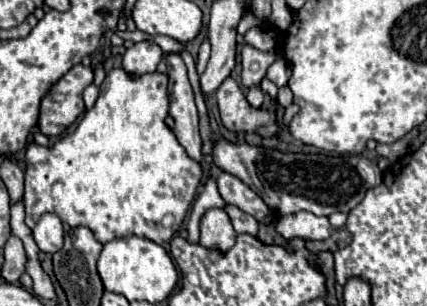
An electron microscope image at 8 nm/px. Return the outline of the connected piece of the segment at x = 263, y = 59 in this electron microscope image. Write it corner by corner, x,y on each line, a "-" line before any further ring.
243,45
243,51
241,51
241,85
243,87
259,87
261,85
261,79
265,77
265,71
267,67
277,59
275,51
257,51
249,45

